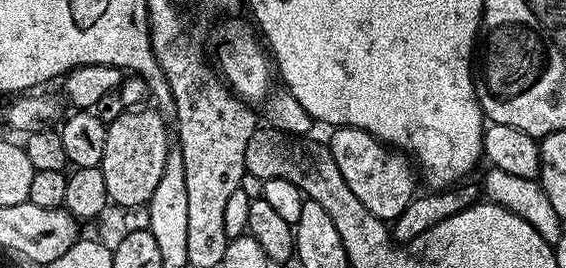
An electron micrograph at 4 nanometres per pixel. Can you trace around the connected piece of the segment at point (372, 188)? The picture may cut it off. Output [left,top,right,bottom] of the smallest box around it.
[329,127,416,221]

